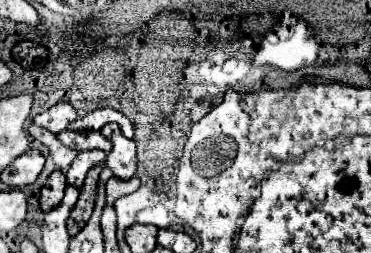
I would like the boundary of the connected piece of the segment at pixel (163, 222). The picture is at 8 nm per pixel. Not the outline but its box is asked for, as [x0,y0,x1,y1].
[136,205,174,227]

